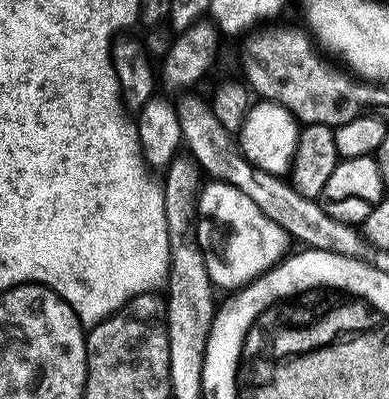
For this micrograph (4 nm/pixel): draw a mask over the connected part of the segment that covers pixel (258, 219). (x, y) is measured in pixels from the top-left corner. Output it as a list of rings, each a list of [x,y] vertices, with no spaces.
[[[207,181],[202,184],[207,195],[215,195],[219,203],[215,203],[215,214],[219,214],[218,224],[227,226],[227,247],[220,249],[217,257],[206,260],[208,275],[216,288],[224,287],[227,293],[246,287],[266,271],[271,270],[288,254],[289,236],[281,225],[269,221],[249,197],[245,197],[237,189],[233,189],[228,183]]]

